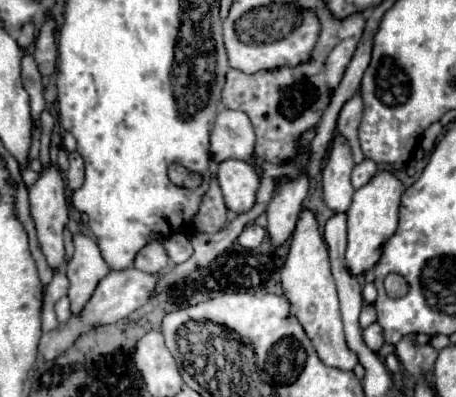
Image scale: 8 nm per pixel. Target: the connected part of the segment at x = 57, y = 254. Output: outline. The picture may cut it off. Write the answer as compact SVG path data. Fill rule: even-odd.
M49 164L39 174L37 182L29 188L29 204L31 204L31 218L35 222L41 250L43 250L51 268L61 268L65 264L63 232L65 232L67 222L69 222L69 210L67 210L67 198L65 198L65 184L63 184L63 178L61 178L61 172L57 170L57 166Z

